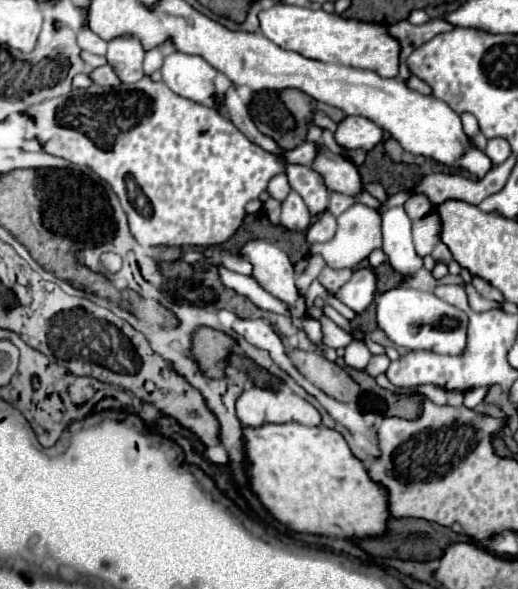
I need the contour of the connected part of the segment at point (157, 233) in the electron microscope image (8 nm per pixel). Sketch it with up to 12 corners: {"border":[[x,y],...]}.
{"border":[[150,77],[32,105],[140,245],[222,245],[284,173]]}

